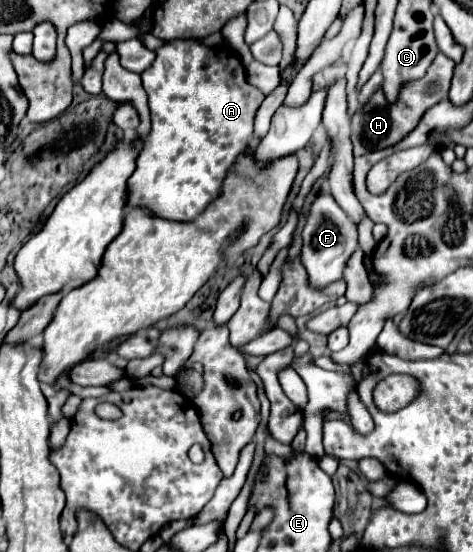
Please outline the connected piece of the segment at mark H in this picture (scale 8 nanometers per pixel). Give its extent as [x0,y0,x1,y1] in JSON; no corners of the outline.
[351,53,455,155]

